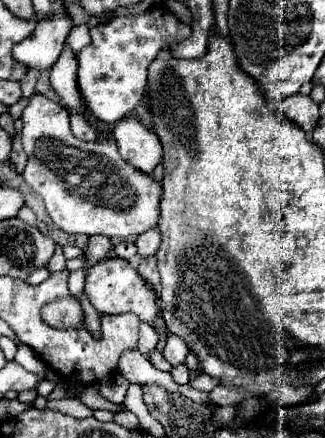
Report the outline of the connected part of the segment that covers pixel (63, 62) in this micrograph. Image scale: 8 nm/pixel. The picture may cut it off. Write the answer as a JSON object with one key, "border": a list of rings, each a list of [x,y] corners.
{"border":[[[65,46],[65,50],[61,52],[57,64],[51,68],[51,84],[53,84],[55,92],[57,92],[57,96],[61,98],[61,102],[63,102],[65,106],[69,106],[71,112],[77,112],[77,114],[87,116],[87,114],[83,112],[83,100],[81,100],[81,96],[79,96],[79,88],[75,86],[75,74],[77,74],[77,72],[75,72],[75,70],[77,70],[75,66],[77,66],[77,62],[75,62],[75,52],[71,52],[71,48]]]}

